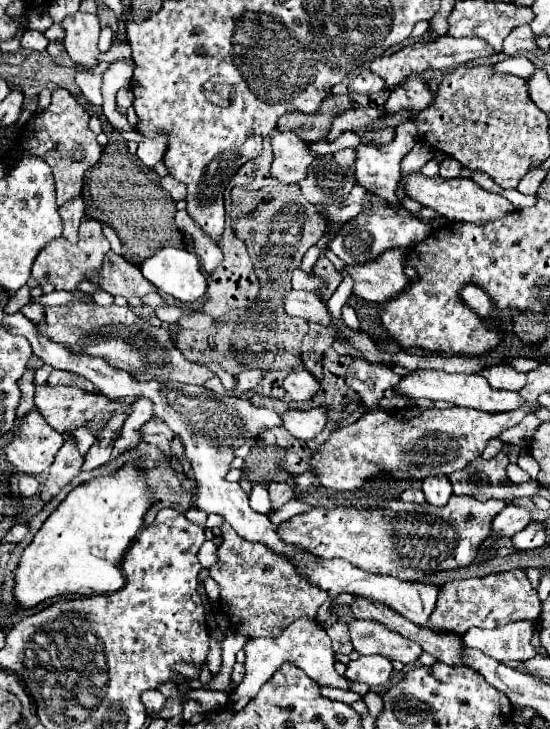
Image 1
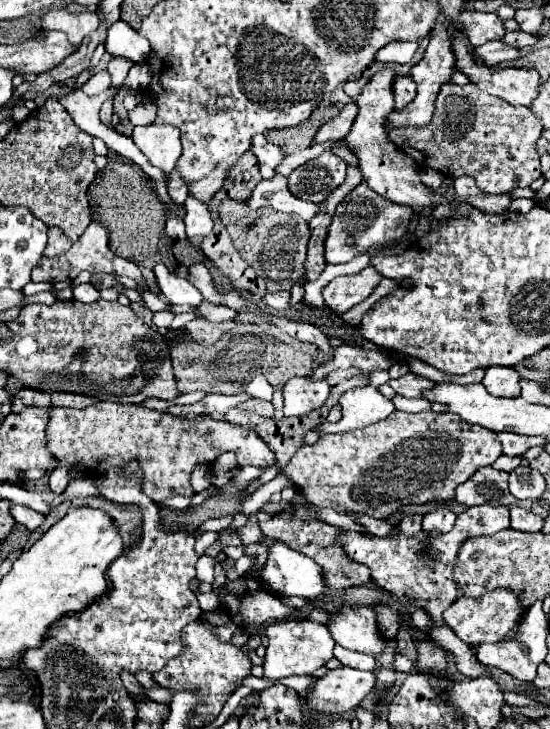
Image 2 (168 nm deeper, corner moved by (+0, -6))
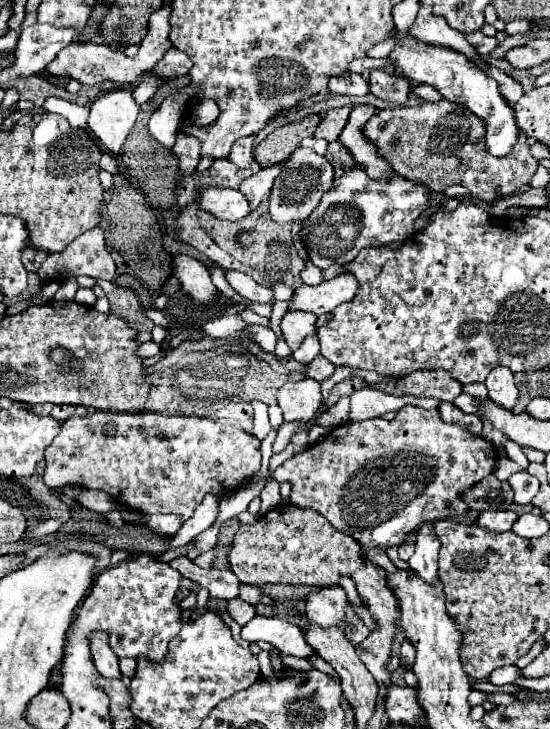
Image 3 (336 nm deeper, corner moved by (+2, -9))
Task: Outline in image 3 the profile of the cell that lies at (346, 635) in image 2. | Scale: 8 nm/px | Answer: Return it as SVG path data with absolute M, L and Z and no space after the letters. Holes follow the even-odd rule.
M325 587L307 597L307 617L323 629L343 627L343 611L347 609L347 595L341 587Z

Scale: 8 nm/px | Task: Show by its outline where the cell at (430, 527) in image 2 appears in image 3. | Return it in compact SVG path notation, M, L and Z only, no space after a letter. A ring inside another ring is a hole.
M423 523L417 531L415 553L409 559L409 567L415 569L421 579L433 583L437 579L437 555L439 555L439 537L435 535L433 523Z

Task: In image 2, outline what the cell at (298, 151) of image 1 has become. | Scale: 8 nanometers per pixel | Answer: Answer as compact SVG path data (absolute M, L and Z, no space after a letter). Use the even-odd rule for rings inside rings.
M255 134L251 138L251 152L255 154L255 158L259 162L259 170L261 170L263 178L271 178L275 174L275 168L281 164L281 160L285 156L285 154L281 154L281 148L269 144L263 134Z

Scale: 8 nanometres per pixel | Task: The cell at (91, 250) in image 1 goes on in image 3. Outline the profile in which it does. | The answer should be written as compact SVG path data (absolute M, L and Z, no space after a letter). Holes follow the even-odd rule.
M93 227L91 231L79 235L63 253L49 253L49 259L37 271L37 277L41 281L45 279L57 283L79 275L107 281L113 281L113 277L117 275L115 261L105 249L101 227Z

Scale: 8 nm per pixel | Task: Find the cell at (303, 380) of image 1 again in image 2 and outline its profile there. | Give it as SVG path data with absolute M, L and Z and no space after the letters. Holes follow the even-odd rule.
M291 378L283 386L285 398L285 416L305 416L311 410L317 410L325 404L329 396L327 380L313 378Z

